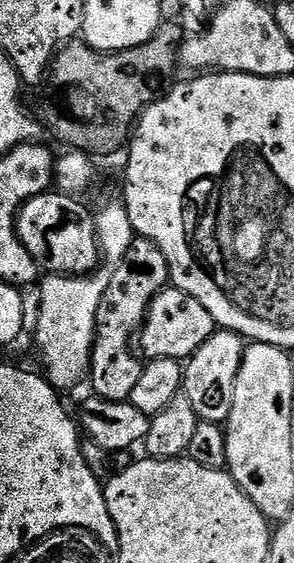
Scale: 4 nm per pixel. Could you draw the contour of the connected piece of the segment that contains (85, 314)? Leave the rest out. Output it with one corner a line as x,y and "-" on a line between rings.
47,276
42,279
43,299
39,302
39,323
35,342
47,365
45,377
56,391
84,385
91,369
91,345
95,343
95,313
105,289
99,276

